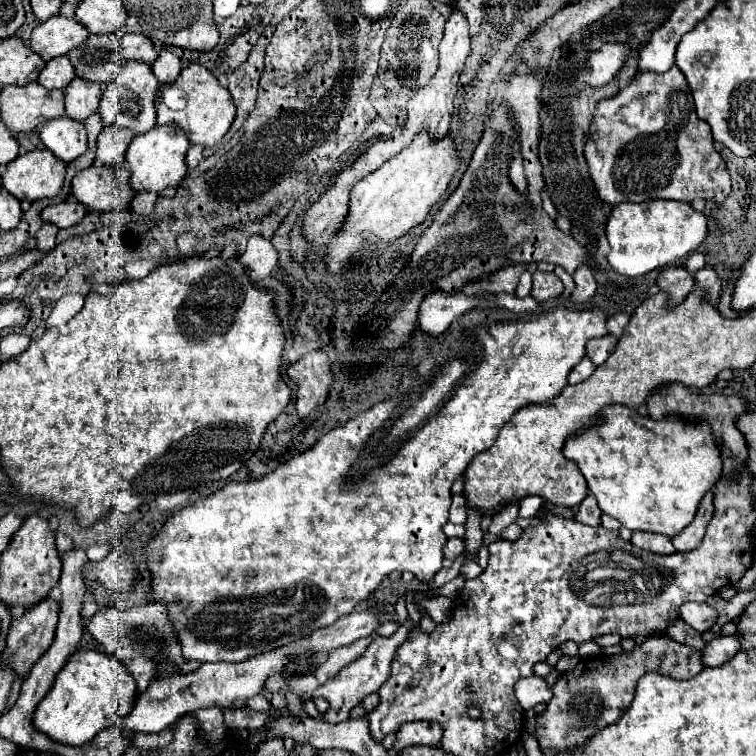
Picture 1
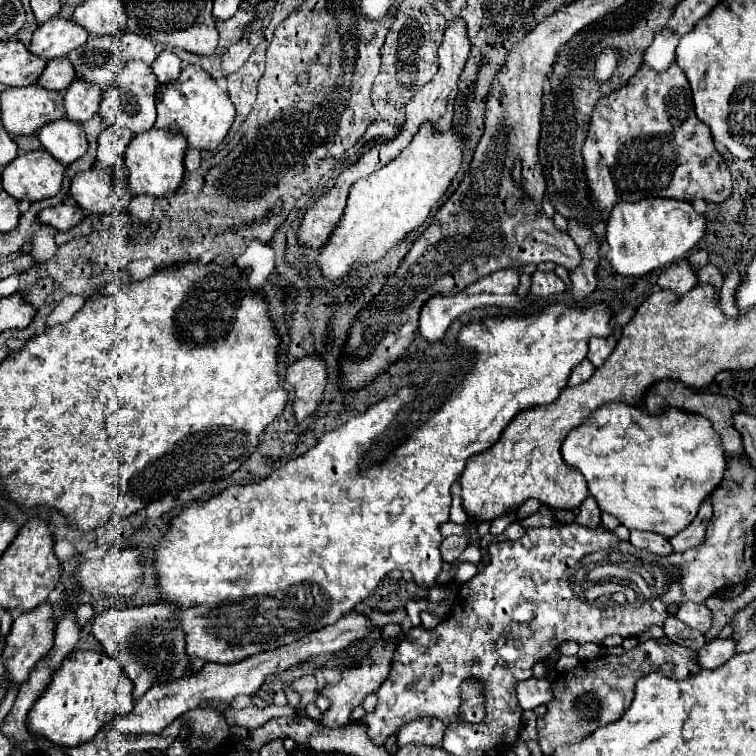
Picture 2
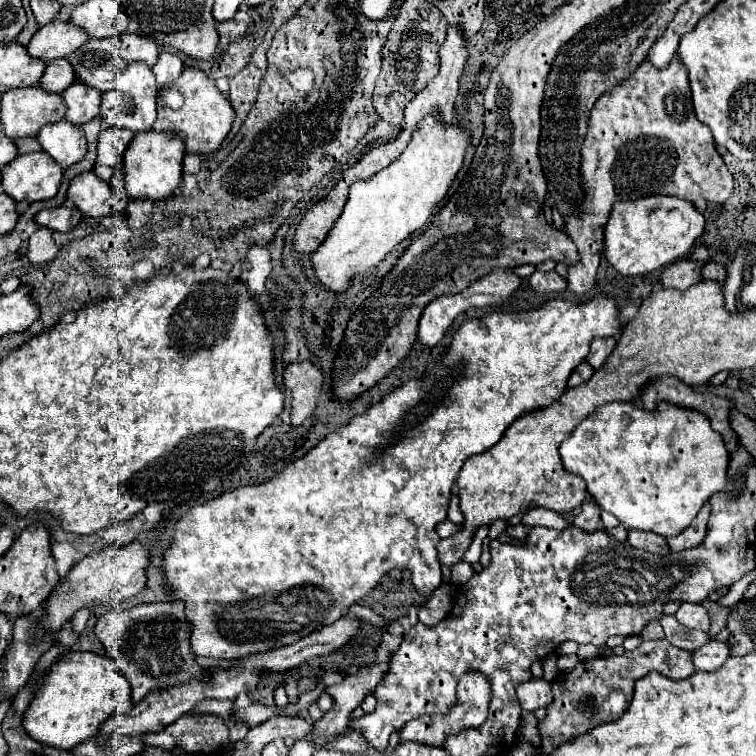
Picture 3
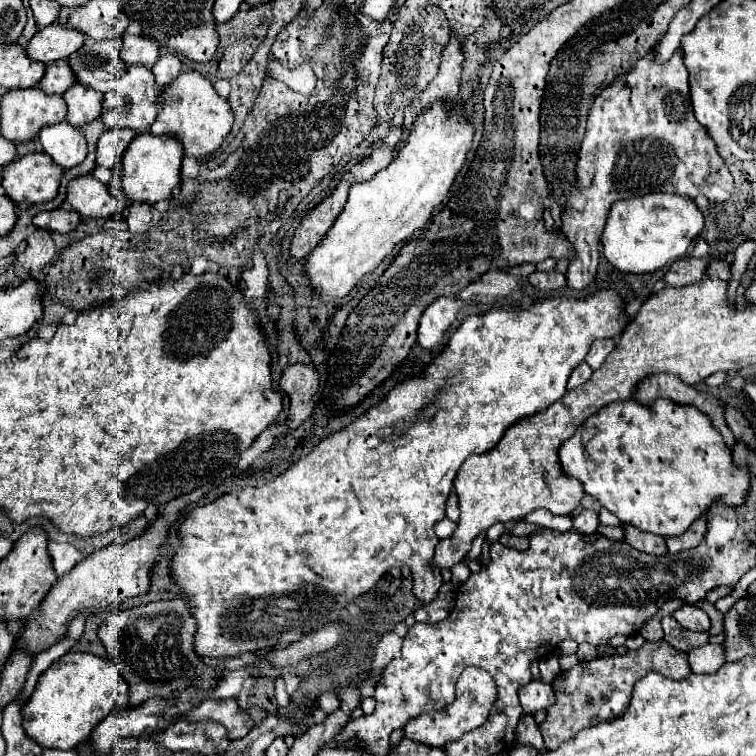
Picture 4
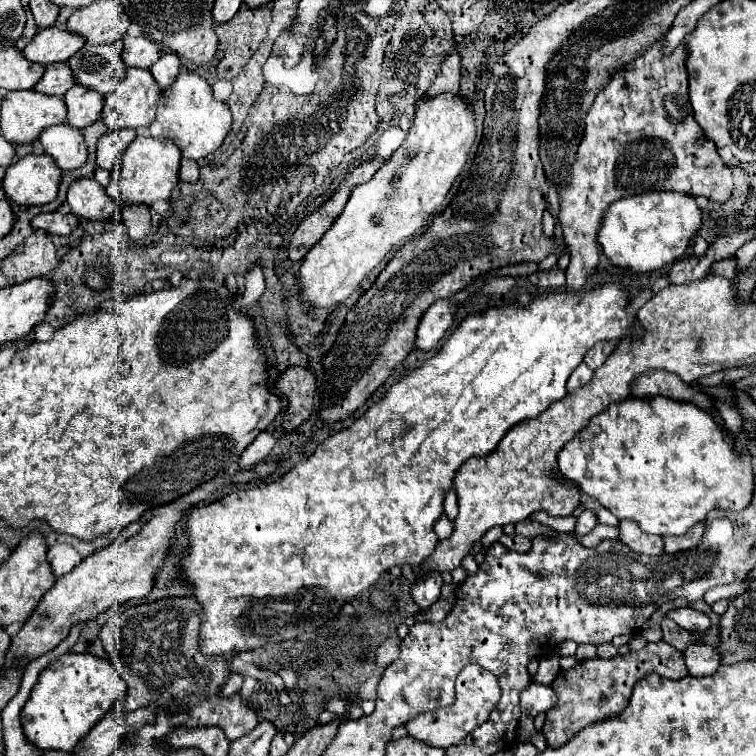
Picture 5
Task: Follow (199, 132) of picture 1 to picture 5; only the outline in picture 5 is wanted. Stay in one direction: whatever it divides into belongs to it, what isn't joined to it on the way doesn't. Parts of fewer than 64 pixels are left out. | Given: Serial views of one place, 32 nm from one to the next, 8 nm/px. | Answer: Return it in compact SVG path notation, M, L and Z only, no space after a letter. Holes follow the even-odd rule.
M182 72L176 82L164 90L164 98L158 104L156 120L150 124L152 138L172 140L184 158L200 160L220 148L232 126L232 116L226 102L214 100L212 88L196 72Z

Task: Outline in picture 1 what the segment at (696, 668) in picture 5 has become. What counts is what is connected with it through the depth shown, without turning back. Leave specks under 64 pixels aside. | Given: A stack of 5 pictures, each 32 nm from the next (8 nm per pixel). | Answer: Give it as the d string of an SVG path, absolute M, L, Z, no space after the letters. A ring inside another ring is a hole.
M736 634L732 636L716 636L712 642L708 642L702 648L702 662L708 668L716 668L722 666L724 662L728 662L740 648L740 640Z

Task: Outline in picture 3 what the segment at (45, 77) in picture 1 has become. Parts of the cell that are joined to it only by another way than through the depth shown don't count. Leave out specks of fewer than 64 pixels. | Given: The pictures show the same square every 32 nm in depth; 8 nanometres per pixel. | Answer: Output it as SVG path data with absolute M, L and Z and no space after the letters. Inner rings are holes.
M64 58L64 60L48 62L46 72L44 72L42 80L40 80L40 88L44 88L46 92L62 94L74 80L76 80L74 70L72 70L70 62Z

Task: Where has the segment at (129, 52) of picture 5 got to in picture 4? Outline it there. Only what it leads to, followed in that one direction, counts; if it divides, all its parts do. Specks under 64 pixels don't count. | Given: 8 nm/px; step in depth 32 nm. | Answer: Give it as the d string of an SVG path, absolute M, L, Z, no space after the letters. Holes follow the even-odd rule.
M126 34L124 36L124 46L122 46L122 58L126 64L140 64L140 66L146 66L150 68L160 56L160 50L158 50L158 44L148 40L148 38L142 38L142 36L130 36Z

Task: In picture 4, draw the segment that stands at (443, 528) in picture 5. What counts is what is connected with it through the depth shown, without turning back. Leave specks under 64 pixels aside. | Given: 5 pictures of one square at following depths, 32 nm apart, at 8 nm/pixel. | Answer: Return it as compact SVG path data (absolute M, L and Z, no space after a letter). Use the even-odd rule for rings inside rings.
M442 518L438 524L436 524L436 536L438 538L448 538L456 528L454 528L456 524L452 522L452 520L448 520L448 518Z

